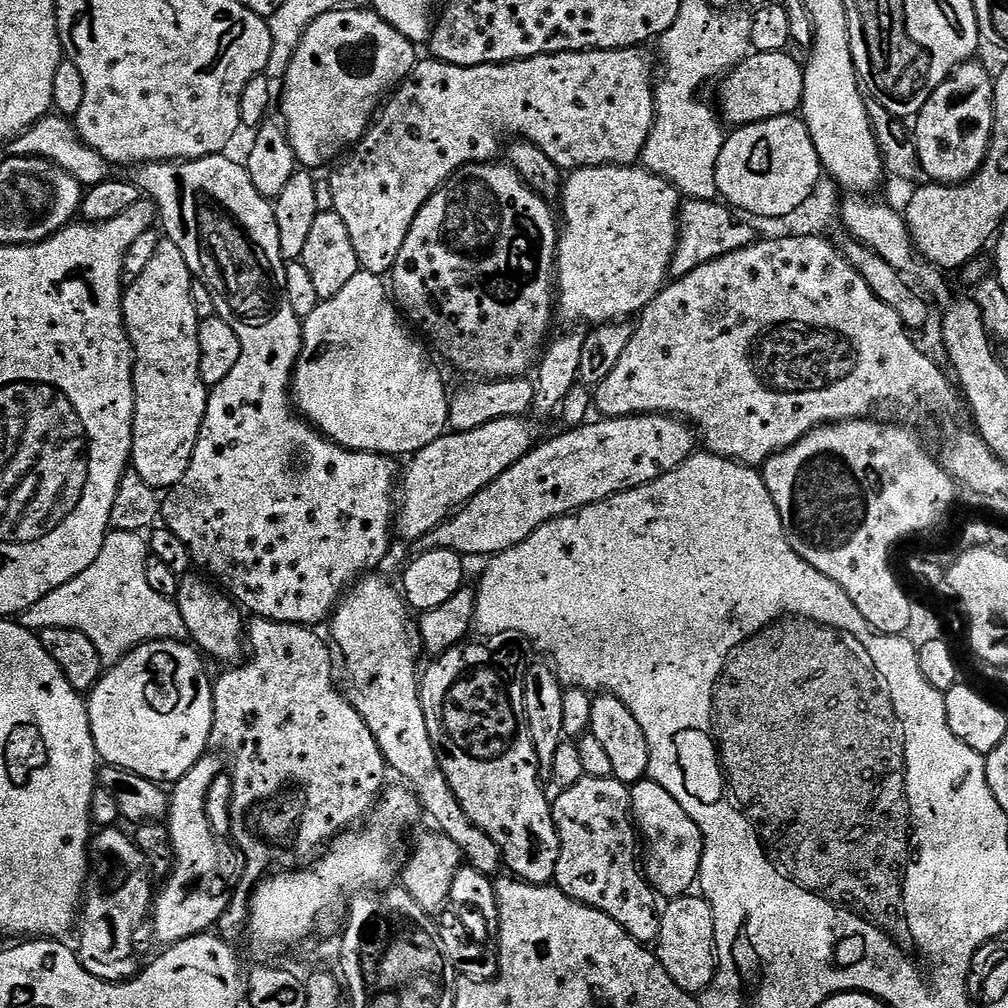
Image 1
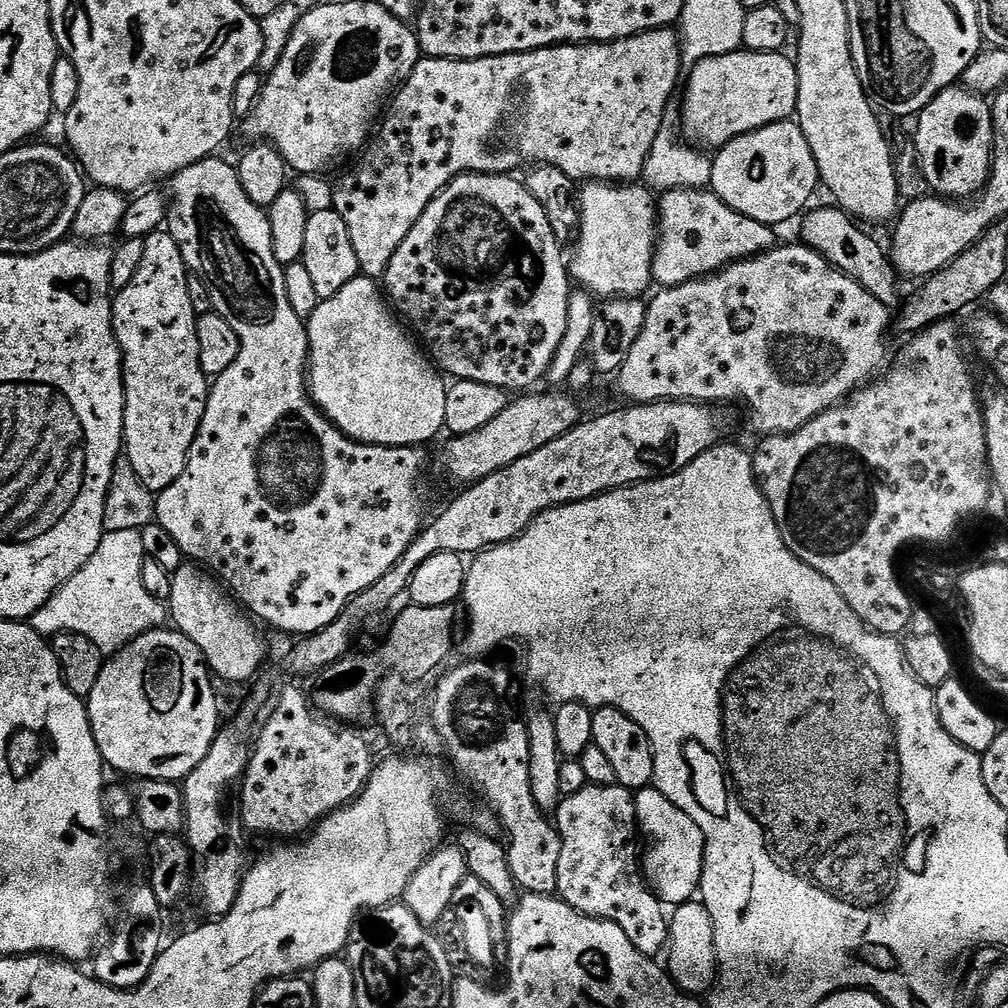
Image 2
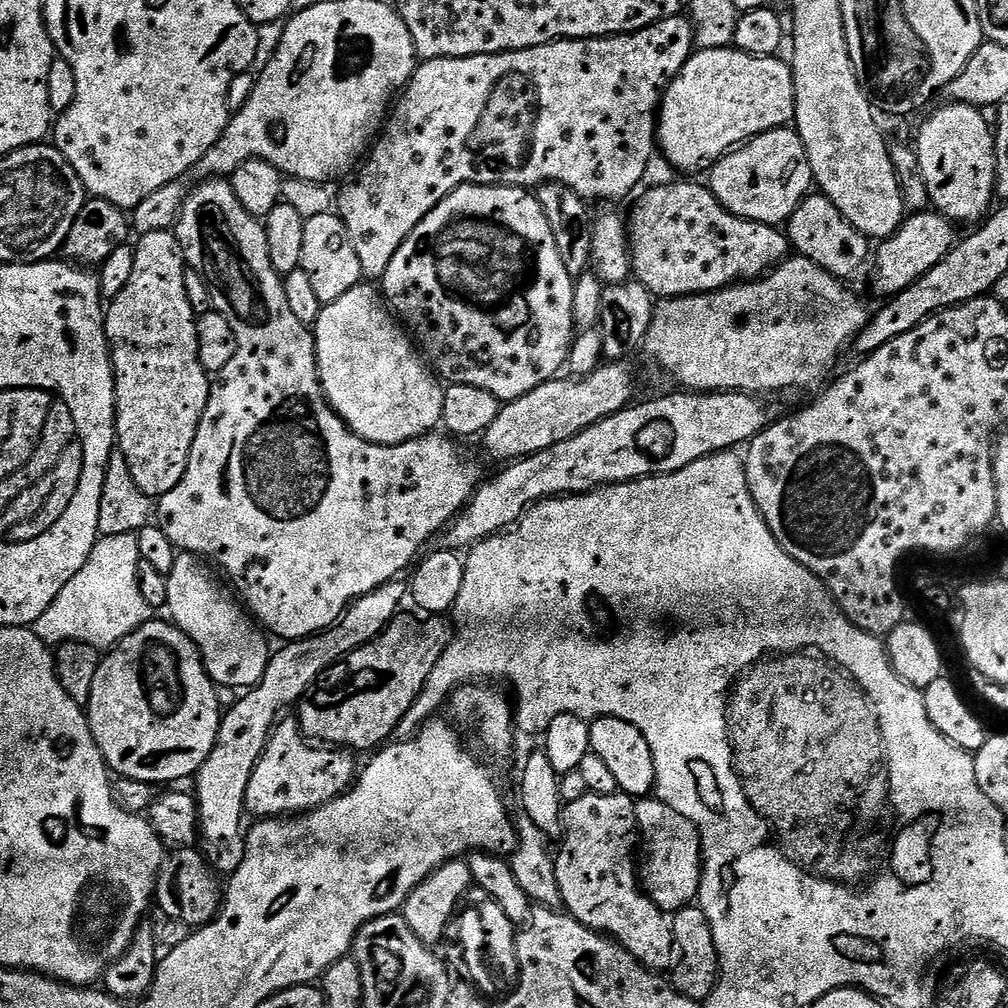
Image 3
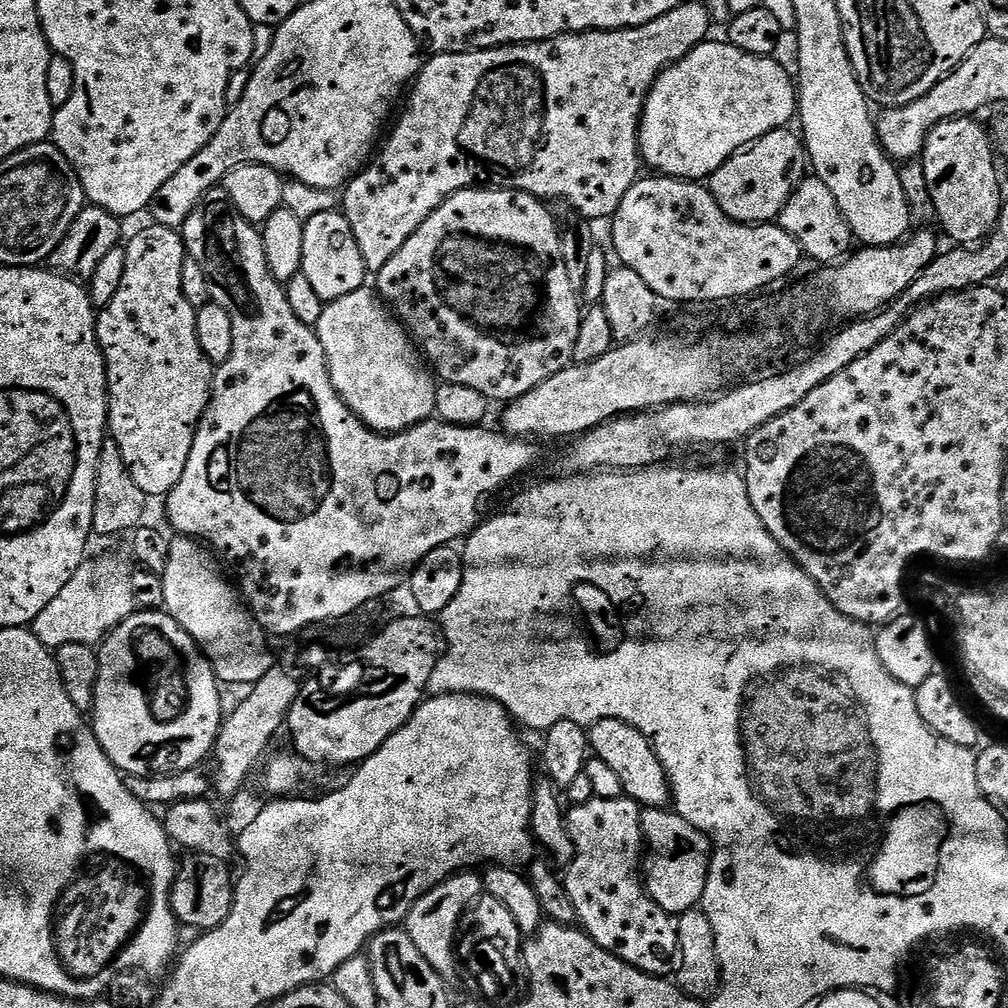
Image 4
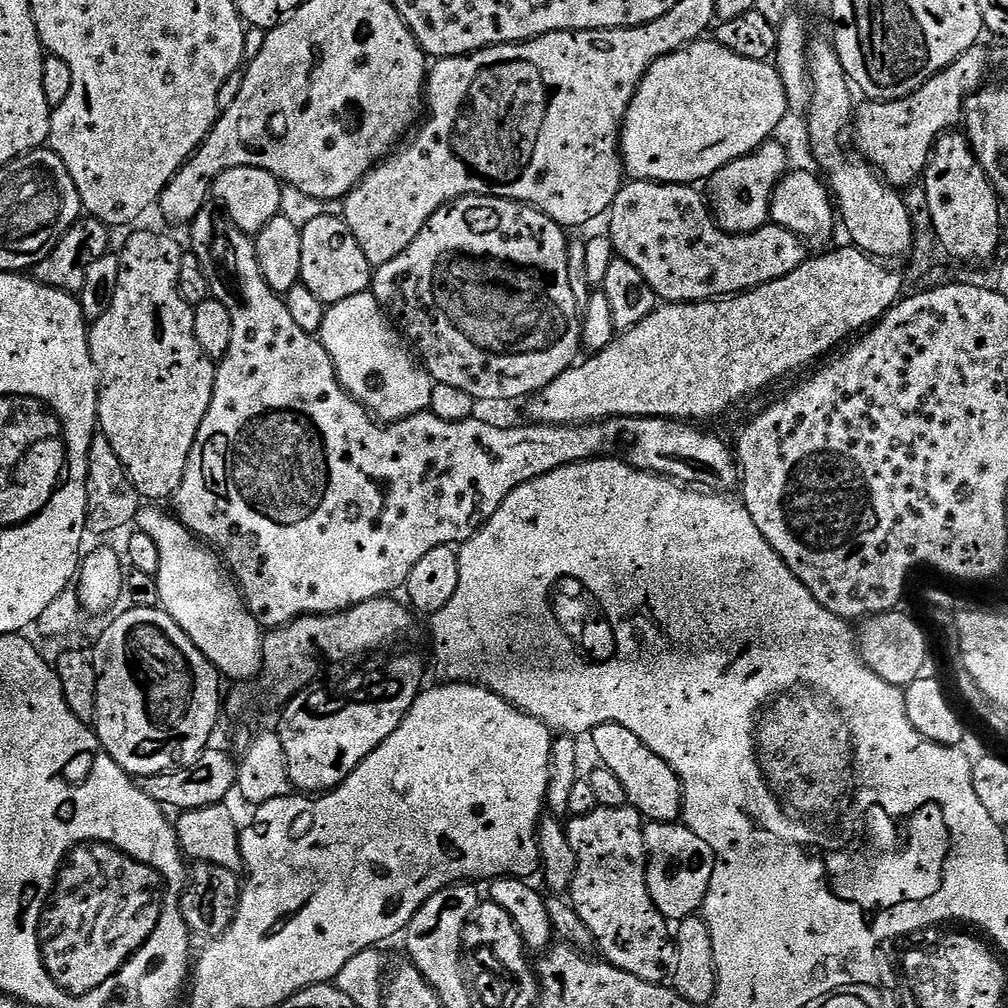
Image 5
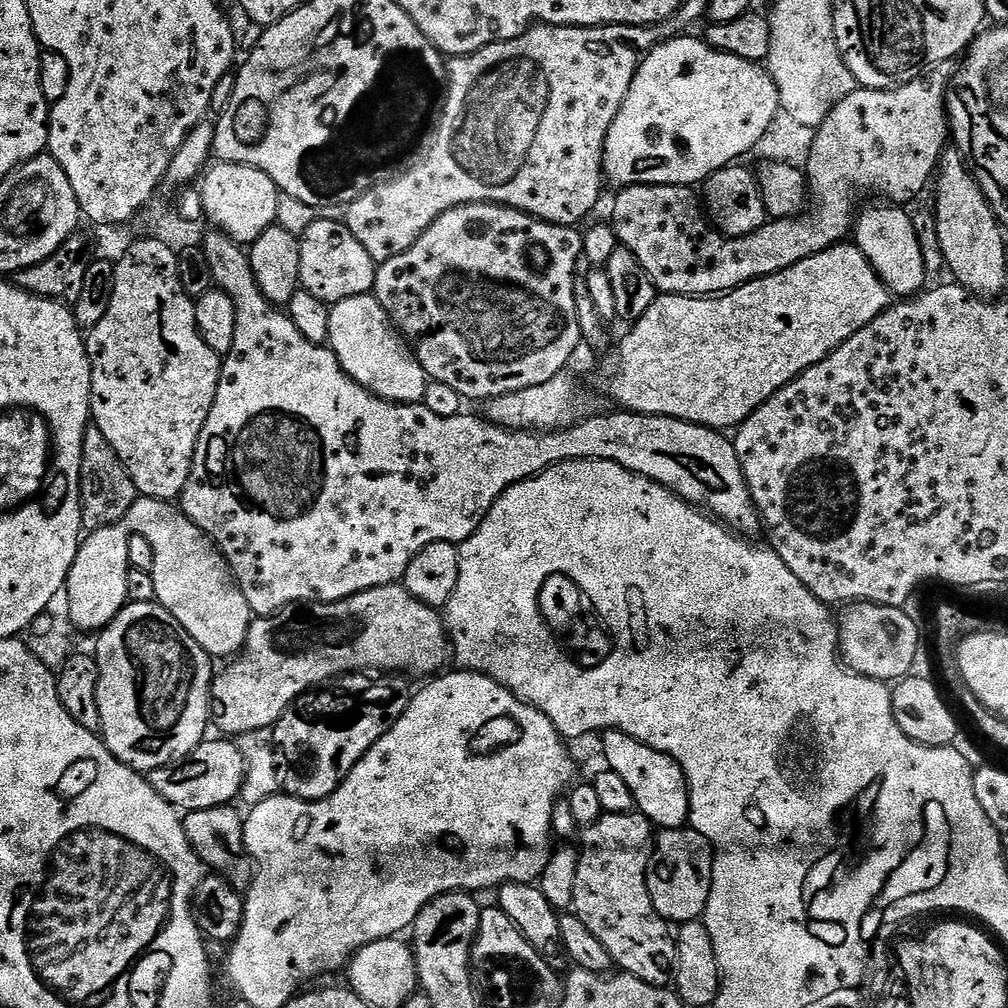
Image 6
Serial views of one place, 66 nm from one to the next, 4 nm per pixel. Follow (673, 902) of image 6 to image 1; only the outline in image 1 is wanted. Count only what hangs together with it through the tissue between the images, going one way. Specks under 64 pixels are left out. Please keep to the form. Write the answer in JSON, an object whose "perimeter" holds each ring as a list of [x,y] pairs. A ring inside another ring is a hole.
{"perimeter":[[[651,778],[631,785],[632,818],[642,837],[642,871],[652,889],[664,898],[689,895],[697,887],[704,853],[702,830],[678,806],[678,798]]]}

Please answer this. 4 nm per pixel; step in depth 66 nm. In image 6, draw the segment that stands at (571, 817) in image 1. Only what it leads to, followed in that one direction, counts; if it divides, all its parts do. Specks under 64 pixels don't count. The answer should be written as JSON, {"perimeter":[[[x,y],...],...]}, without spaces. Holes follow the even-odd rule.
{"perimeter":[[[635,810],[626,814],[605,814],[598,822],[583,829],[582,838],[583,834],[588,849],[580,852],[578,862],[578,878],[572,903],[575,916],[586,922],[586,930],[590,930],[590,934],[594,934],[594,938],[598,938],[598,942],[610,950],[613,965],[621,973],[659,988],[669,987],[675,981],[678,970],[678,946],[669,921],[663,920],[658,910],[654,910],[648,889],[648,862],[654,847],[654,826],[650,818]]]}

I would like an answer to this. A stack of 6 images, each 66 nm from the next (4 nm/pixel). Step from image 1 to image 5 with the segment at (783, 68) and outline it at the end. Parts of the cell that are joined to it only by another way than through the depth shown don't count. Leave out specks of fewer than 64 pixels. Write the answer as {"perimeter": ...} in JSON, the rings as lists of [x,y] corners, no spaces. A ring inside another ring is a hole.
{"perimeter":[[[701,38],[685,48],[679,48],[676,52],[666,54],[658,58],[650,66],[648,73],[642,78],[642,82],[624,119],[624,130],[620,133],[620,146],[624,157],[624,171],[632,180],[655,180],[657,184],[687,184],[695,185],[695,180],[707,181],[722,166],[734,162],[743,156],[749,156],[762,144],[767,144],[773,139],[776,127],[790,116],[788,107],[788,95],[786,86],[782,86],[782,78],[778,74],[775,63],[767,60],[755,60],[754,58],[742,58],[742,54],[734,54],[734,50],[726,50],[726,46],[716,43],[712,38]]]}

